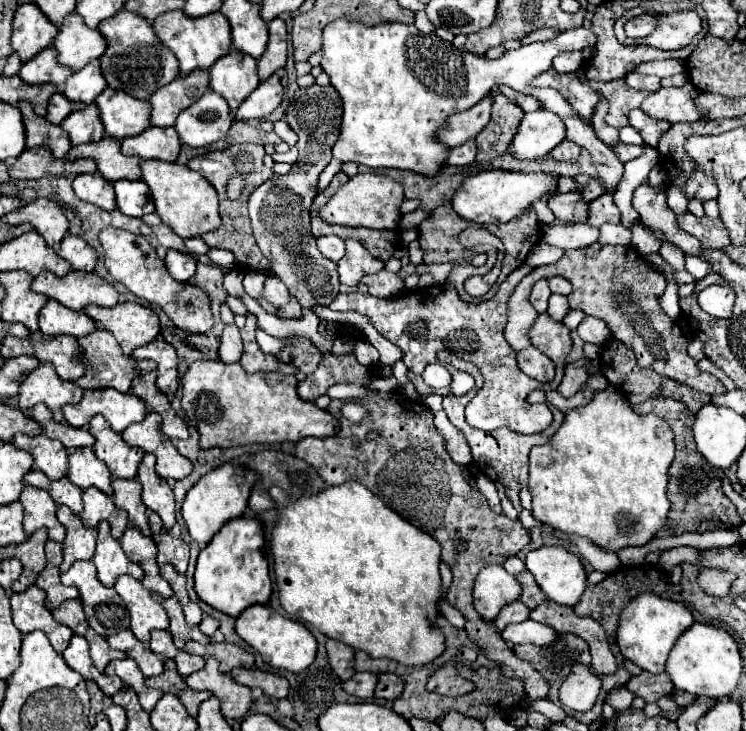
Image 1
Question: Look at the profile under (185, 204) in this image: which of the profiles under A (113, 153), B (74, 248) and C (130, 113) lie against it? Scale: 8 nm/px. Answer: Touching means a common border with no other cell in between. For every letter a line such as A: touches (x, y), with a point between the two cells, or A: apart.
A: touches (140, 169)
B: apart
C: apart

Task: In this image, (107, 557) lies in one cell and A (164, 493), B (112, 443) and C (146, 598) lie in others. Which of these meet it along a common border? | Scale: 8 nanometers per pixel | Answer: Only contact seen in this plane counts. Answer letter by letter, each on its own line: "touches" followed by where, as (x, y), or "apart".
A: apart
B: apart
C: touches (129, 575)

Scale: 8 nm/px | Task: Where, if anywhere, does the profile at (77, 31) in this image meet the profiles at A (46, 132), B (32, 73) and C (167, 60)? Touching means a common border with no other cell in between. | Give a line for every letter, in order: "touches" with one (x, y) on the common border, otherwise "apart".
A: apart
B: touches (59, 62)
C: touches (106, 42)

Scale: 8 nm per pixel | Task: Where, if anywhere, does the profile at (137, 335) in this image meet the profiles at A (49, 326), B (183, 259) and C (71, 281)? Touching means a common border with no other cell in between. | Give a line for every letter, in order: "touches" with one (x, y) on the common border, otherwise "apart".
A: touches (90, 318)
B: apart
C: touches (100, 306)

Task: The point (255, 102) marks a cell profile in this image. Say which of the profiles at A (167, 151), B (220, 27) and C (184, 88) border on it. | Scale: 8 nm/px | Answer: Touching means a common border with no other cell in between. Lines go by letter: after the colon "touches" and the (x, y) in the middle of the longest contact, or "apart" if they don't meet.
A: apart
B: apart
C: apart

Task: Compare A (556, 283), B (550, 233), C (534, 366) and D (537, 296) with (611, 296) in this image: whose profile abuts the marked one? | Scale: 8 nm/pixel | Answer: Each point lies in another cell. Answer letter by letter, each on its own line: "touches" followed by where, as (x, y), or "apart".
A: touches (565, 279)
B: touches (580, 247)
C: touches (524, 349)
D: touches (530, 293)

